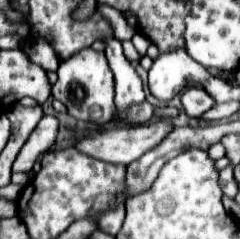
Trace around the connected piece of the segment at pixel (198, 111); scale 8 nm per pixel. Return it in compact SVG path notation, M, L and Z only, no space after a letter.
M192 86L192 88L186 88L182 92L182 104L184 104L184 110L188 116L194 116L194 118L200 118L204 112L208 112L216 102L212 102L210 94L204 90L204 88L198 88L198 86Z

